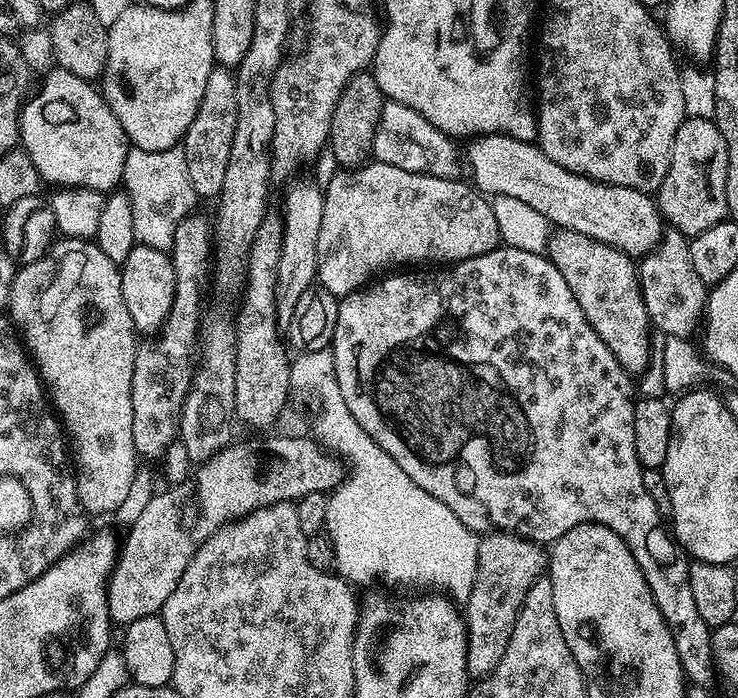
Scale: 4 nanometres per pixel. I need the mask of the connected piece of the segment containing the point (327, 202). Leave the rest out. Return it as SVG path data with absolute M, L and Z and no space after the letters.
M375 162L365 163L363 166L340 170L340 173L329 182L328 188L323 189L324 205L322 206L322 230L318 230L318 260L316 262L316 275L319 287L332 292L337 298L349 296L357 288L363 288L373 278L379 277L385 270L395 269L397 266L416 266L419 260L440 260L436 262L459 262L469 260L478 254L486 254L494 250L501 243L498 223L495 218L489 197L481 194L471 183L463 184L460 178L447 180L426 174L414 174L406 170L398 170L398 166L386 166Z

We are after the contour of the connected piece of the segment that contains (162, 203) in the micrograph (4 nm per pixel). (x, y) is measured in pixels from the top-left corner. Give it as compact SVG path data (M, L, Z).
M177 146L170 150L142 150L129 147L122 188L130 198L130 206L134 206L134 234L137 244L154 246L158 250L168 252L178 226L186 217L193 215L195 208L192 207L198 203L194 186L190 186L190 174L186 174L186 154L183 147Z

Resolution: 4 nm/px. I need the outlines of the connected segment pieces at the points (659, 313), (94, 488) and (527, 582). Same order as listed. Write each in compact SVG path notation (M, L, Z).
M675 230L665 231L656 247L648 252L638 264L640 293L646 306L648 323L653 329L668 336L688 336L697 331L708 302L709 285L698 278L690 263L689 237Z
M60 238L49 248L48 253L34 262L23 265L12 277L12 289L8 295L7 311L10 319L46 389L47 399L54 409L67 439L70 441L70 456L76 459L76 498L80 507L89 514L95 512L116 512L128 500L132 492L132 483L136 480L136 464L138 457L134 446L134 406L132 405L132 379L134 378L134 358L138 347L138 333L130 318L130 310L126 310L126 298L122 298L120 285L120 269L92 240L70 240Z
M493 530L479 537L476 545L478 566L476 581L462 608L464 629L468 631L466 666L469 677L488 676L502 660L506 642L514 630L514 622L520 613L526 590L545 571L546 552L534 540L526 540L515 532Z

